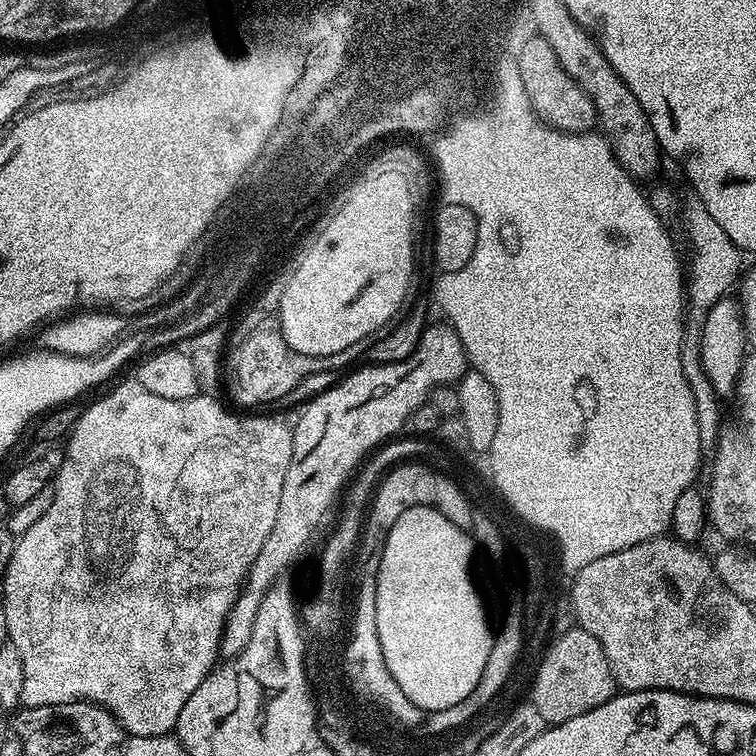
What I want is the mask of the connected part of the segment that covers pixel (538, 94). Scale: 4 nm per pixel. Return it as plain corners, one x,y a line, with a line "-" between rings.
530,38
522,47
518,73
531,111
537,112
551,128
558,128
562,132
586,132
597,127
594,102
570,78
570,74
566,74
562,62
558,62
558,54
554,54
554,46
550,46
545,38

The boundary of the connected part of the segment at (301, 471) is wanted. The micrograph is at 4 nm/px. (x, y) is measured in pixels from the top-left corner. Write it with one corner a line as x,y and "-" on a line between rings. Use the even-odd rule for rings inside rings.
429,323
425,327
418,346
404,360
349,371
341,384
314,397
301,410
296,424
291,425
292,453
286,482
282,482
282,498
278,498
278,518
274,518
274,526
244,579
240,597
230,606
220,639
221,657
235,658
246,642
250,642
262,598
266,598
269,590
283,577
280,575
303,554
304,547
319,530
324,515
331,510
335,500
337,503
342,489
365,457
391,441
395,437
392,435
407,425
410,414
414,414
418,406
429,403
435,388
455,385
455,380
462,379
464,371
469,371
468,355
458,334
451,324
439,323

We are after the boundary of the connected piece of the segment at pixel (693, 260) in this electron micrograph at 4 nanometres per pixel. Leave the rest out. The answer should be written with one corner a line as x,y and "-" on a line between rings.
688,194
688,197
686,197
685,200
683,197
682,208
683,208
683,204
684,204
684,228
686,231
688,231
688,244
690,247
692,247
692,257
690,257
689,260
687,257
687,260
686,260
686,304
687,304
687,307
690,309
691,323
687,325
687,328
684,334
684,345
682,346
682,350
680,351
680,357
682,358
682,372
684,376
686,376
686,382
690,386
691,394
692,396
694,396
695,413
696,415
698,415
697,421
698,421
699,442
703,449
708,450
708,449
711,449
715,445
715,442
717,440
717,434
720,432
720,426
722,423
722,415
720,416
720,406
718,404
720,402
716,395
716,391
714,390
712,383
708,381
708,379
706,378
706,374
702,370
702,362
700,361
700,325
704,323
704,315
709,310
711,310
712,307
715,304
717,304
719,300
725,299
725,297
727,297
729,293
731,293
731,292
728,292
731,290
731,288
733,291
733,289
737,287
738,281
742,275
742,263
740,264
740,259
742,259
742,253
741,253
740,247
738,247
737,244
735,244
734,242
730,242
730,234
726,234
726,230
722,230
722,226
718,226
718,222
714,222
714,218
710,218
710,214
706,210
706,206
704,205
702,201
698,199
697,196
695,196
695,194

